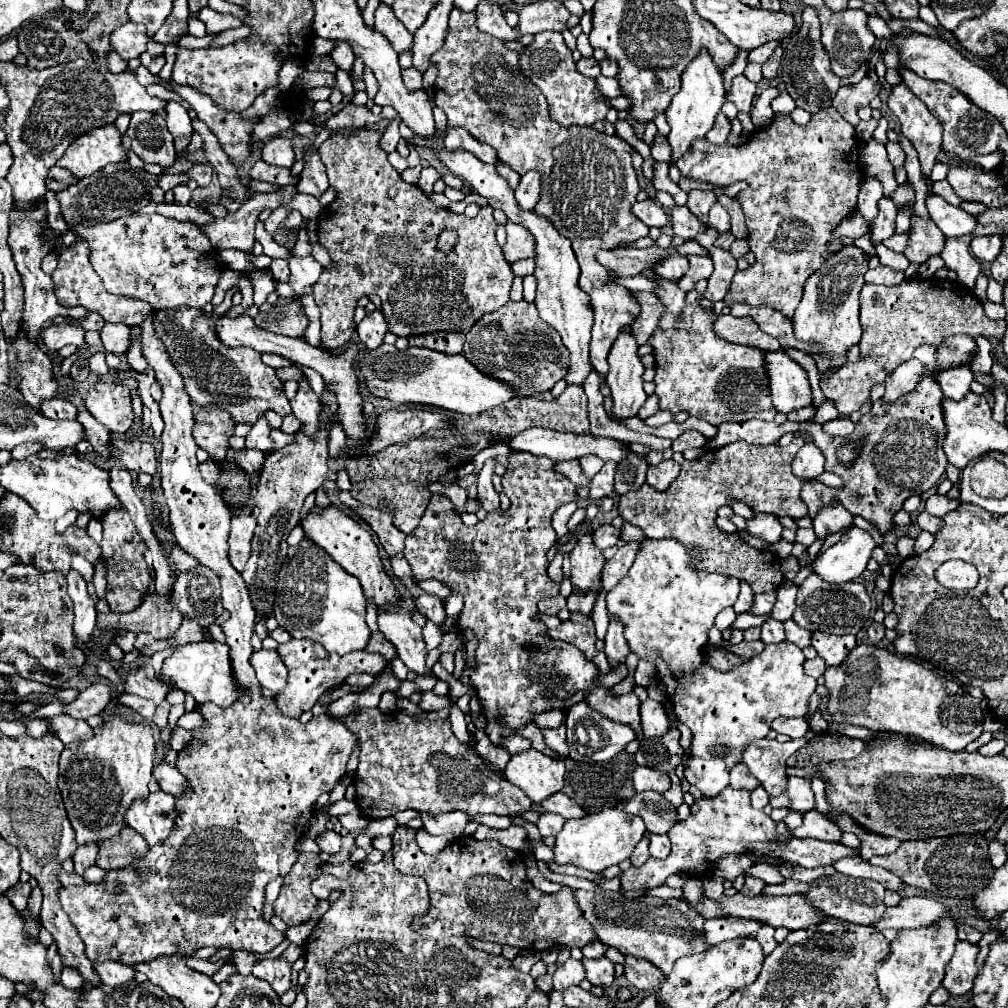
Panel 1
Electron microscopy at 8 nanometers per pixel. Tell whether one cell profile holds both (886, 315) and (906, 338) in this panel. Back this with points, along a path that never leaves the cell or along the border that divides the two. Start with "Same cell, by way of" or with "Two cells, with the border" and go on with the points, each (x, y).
Same cell, by way of (896, 326)

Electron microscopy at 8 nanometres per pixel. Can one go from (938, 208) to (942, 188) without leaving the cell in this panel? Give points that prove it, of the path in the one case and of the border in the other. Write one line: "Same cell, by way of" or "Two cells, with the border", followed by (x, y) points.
Two cells, with the border (931, 191), (934, 195), (939, 195), (939, 198), (944, 198), (948, 203), (950, 203), (950, 205), (959, 206)

